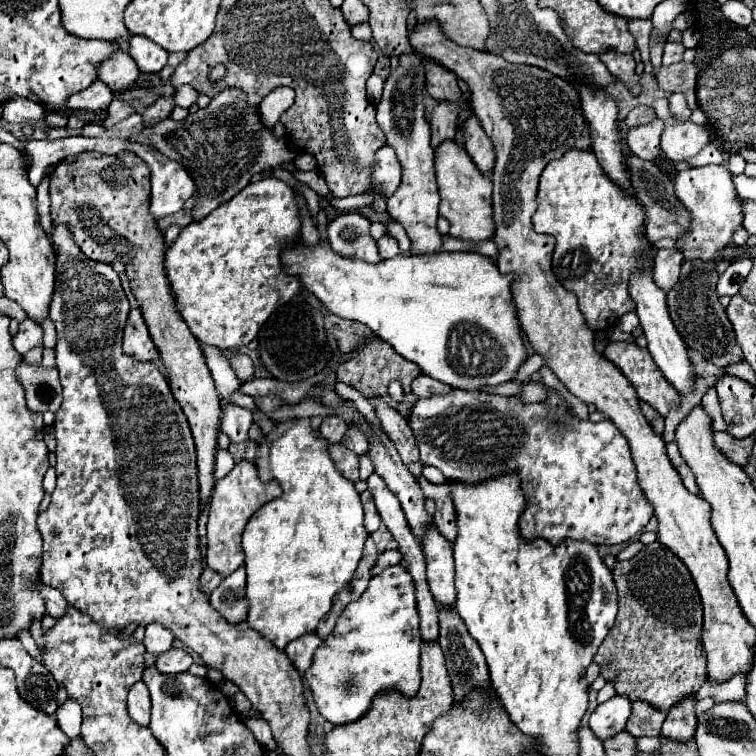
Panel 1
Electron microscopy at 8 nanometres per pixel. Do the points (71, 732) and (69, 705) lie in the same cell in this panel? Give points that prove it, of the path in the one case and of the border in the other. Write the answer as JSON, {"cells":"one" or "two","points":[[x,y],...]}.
{"cells":"one","points":[[70,719]]}

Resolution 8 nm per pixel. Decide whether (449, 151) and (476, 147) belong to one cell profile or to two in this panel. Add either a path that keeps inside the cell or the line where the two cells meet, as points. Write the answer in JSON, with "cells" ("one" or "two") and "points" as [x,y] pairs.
{"cells":"two","points":[[464,146],[465,151],[467,151],[469,157],[481,170],[481,173],[490,177]]}

